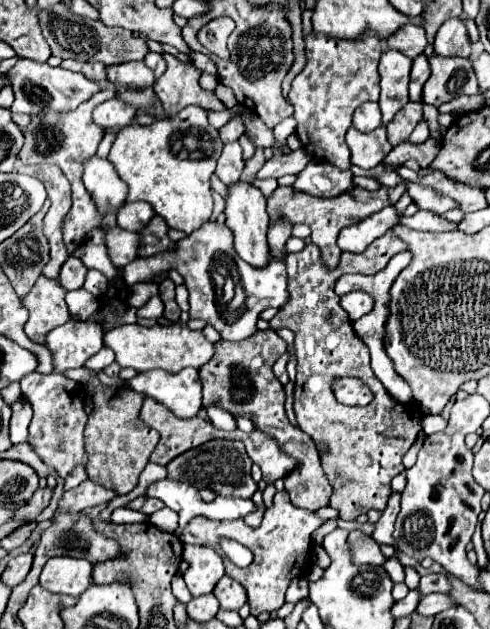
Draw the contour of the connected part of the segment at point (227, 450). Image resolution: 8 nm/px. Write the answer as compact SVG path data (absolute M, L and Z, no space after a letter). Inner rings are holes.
M213 439L205 445L199 445L167 465L171 479L183 479L197 489L211 489L223 497L245 497L249 499L257 491L257 483L251 479L251 459L237 439Z

